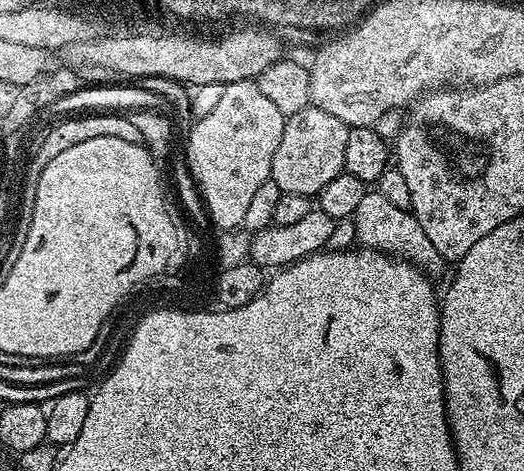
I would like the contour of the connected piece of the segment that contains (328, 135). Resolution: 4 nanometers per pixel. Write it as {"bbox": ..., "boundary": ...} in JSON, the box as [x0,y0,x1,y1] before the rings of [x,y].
{"bbox":[271,104,349,196],"boundary":[[[308,104],[295,115],[289,115],[283,123],[281,132],[281,144],[277,144],[277,152],[273,152],[273,168],[271,169],[271,181],[277,184],[277,188],[284,194],[306,194],[318,196],[329,184],[329,180],[344,173],[345,143],[349,140],[349,127],[337,116],[332,116],[321,108]]]}

